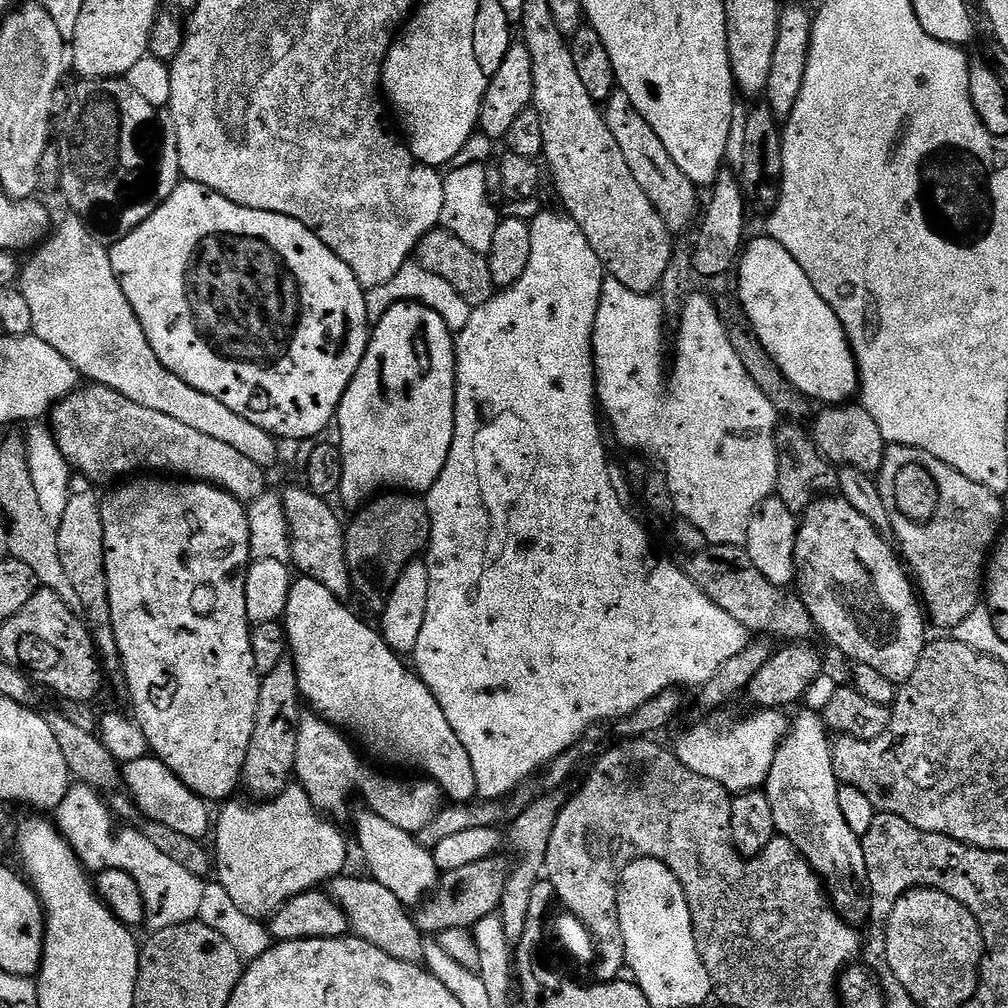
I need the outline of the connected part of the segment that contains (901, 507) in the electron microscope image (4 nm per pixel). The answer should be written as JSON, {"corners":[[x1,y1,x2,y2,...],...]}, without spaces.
{"corners":[[893,444,885,447,880,471,875,473,874,479,878,494,882,496,882,506,886,506,886,514,892,527,891,535,893,537,897,536,900,539,900,544,898,543,899,555,902,557,907,571,910,573,915,587,918,589,918,596,922,601,923,607,926,609,927,619,931,623,933,620,940,628,955,630,962,622,962,618,966,618,966,614,970,614,970,610,974,610,981,603,982,589,986,584,986,565,988,558,1002,531,1002,525,1000,523,1004,520,1004,504,1000,500,1003,499,997,493,986,490,986,486,982,486,978,482,970,482,970,478,958,474,958,470,946,466,946,462,942,462,922,450,911,448,910,446,902,446,901,444]]}

